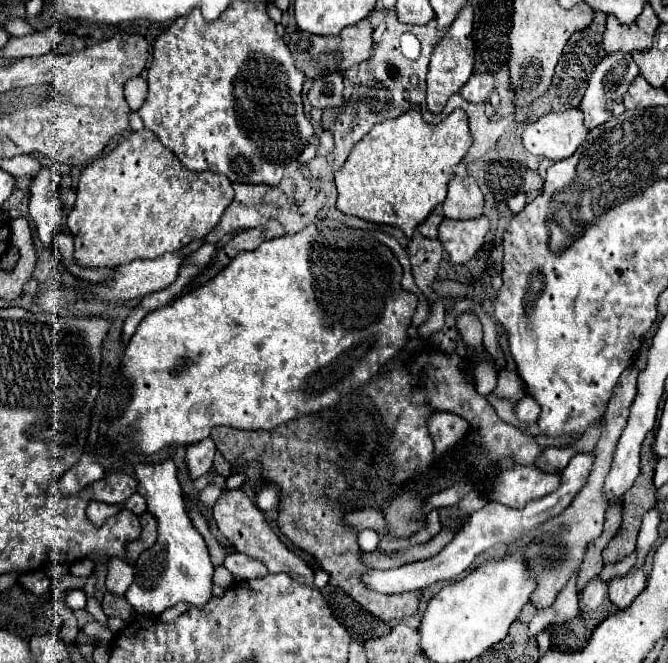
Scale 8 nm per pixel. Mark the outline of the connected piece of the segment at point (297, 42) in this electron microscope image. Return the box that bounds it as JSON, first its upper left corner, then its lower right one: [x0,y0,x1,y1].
[287,19,373,79]

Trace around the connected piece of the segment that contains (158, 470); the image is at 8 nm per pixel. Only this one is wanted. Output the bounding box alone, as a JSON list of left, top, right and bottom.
[125,461,213,615]

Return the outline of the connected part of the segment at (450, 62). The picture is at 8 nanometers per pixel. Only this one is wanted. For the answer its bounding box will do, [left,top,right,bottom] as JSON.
[427,5,475,113]

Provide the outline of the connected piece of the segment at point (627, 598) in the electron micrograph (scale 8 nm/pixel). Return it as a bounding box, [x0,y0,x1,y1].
[609,571,645,609]

